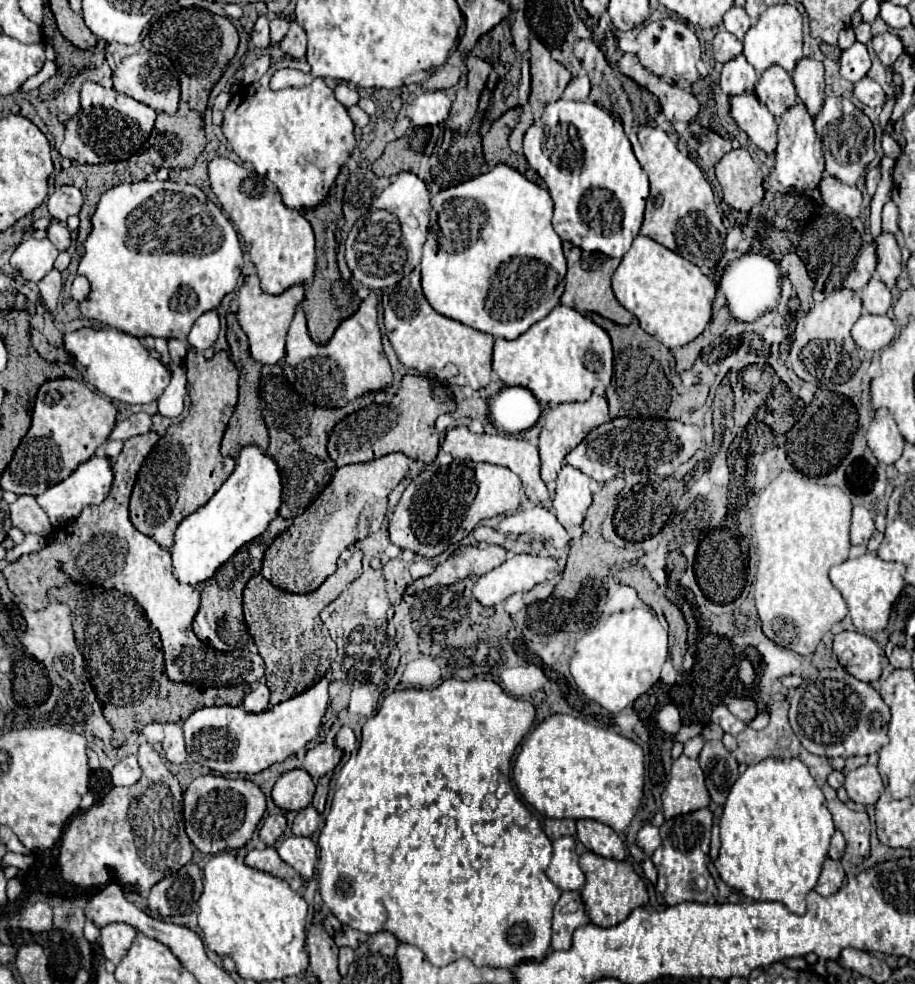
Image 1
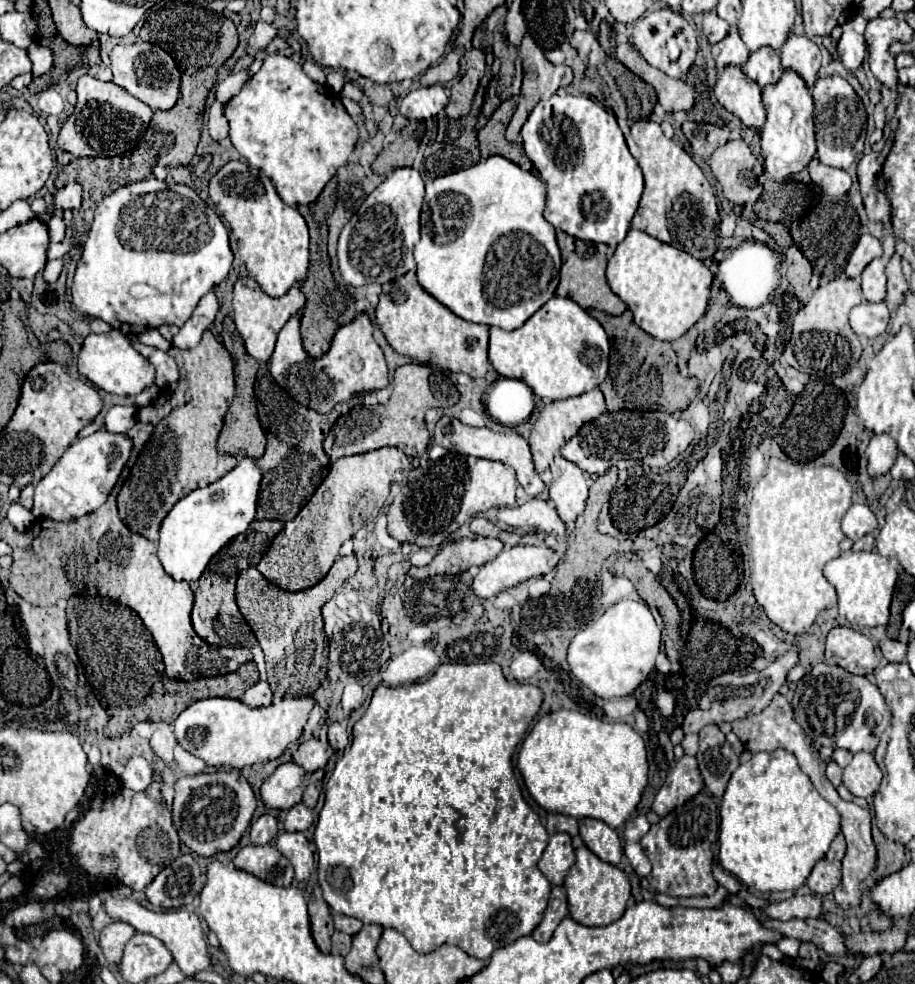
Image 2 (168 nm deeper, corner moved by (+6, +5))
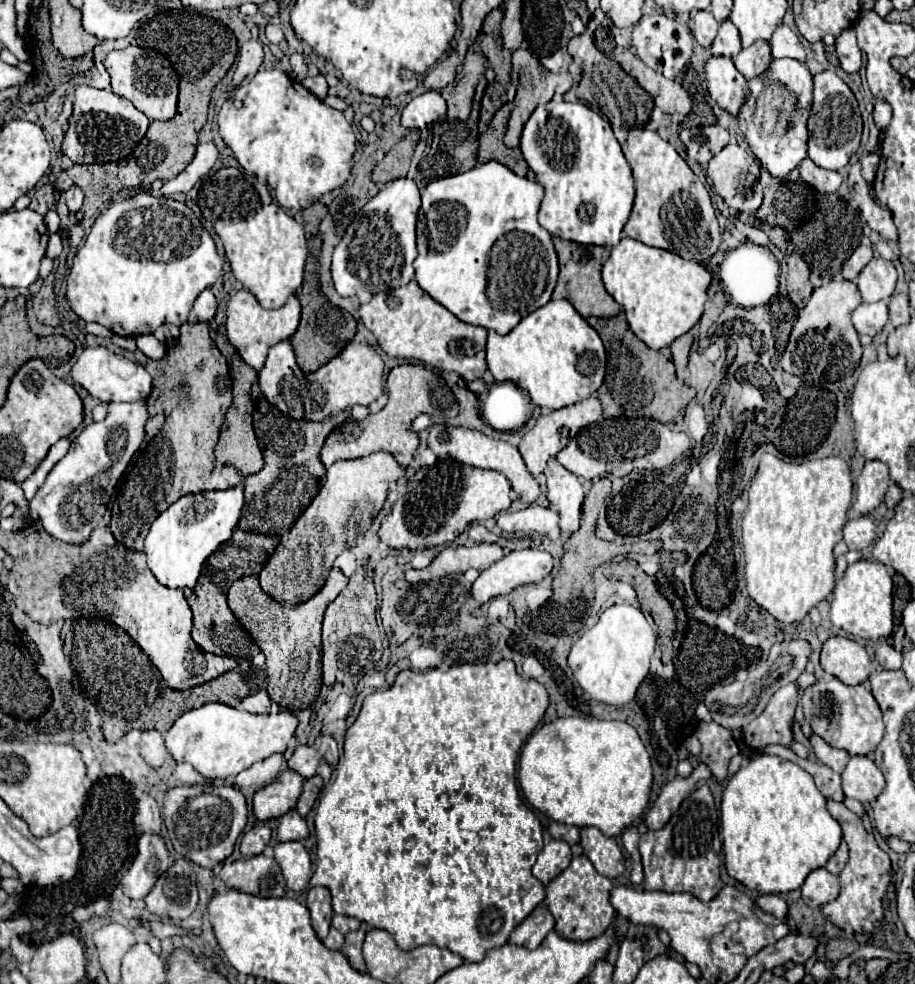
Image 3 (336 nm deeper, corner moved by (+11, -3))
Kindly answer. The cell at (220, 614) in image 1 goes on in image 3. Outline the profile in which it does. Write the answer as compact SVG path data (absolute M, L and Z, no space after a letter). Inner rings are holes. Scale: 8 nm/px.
M235 530L233 538L221 544L205 562L203 574L199 576L195 588L185 590L185 598L193 610L193 640L211 654L219 656L231 656L235 660L249 658L249 648L253 644L251 636L235 622L233 612L227 606L227 590L229 586L241 578L241 576L257 576L269 556L273 554L275 546L279 544L279 536L269 534L255 534L255 532L243 532ZM225 590L225 592L223 592Z

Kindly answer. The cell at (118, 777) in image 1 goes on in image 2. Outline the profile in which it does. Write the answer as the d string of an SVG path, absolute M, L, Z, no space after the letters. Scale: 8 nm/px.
M134 756L126 764L126 770L122 774L122 784L134 792L142 792L152 784L152 772L154 770L150 768L150 764L144 758Z

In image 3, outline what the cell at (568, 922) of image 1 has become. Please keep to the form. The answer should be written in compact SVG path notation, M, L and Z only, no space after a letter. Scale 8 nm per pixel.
M539 904L531 912L531 916L513 930L509 942L525 948L537 948L553 928L555 928L553 914L543 904Z

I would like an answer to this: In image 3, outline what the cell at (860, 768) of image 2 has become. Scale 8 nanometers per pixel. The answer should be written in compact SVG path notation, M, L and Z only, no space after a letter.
M853 756L845 766L841 778L843 778L845 796L861 804L875 802L885 786L881 770L867 756Z

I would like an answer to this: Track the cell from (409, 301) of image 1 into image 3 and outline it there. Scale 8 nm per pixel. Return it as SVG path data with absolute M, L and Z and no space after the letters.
M415 280L391 292L375 294L371 302L361 304L359 314L365 328L373 332L379 346L389 356L413 360L435 370L457 372L465 382L481 378L487 370L487 330L457 320L447 308L443 308L427 292L423 292Z

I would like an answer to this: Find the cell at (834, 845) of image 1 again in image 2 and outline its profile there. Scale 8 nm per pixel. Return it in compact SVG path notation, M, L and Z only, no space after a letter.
M838 834L836 840L832 842L832 846L830 846L826 858L828 858L828 860L842 860L844 854L846 854L846 840L844 840L842 834Z

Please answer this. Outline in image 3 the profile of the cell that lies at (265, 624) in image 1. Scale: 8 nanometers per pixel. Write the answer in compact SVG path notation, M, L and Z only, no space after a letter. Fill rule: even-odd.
M333 568L325 586L311 596L309 600L285 608L275 602L269 594L265 594L255 576L243 576L235 580L227 592L229 608L235 618L245 626L245 630L253 636L257 646L267 658L267 692L273 702L291 712L305 710L313 704L321 688L321 620L327 604L337 598L337 594L347 586L347 576ZM293 658L293 672L291 672Z

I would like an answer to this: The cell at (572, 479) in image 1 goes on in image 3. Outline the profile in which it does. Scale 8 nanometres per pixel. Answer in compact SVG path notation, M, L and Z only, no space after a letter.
M555 458L547 462L547 498L559 512L559 528L565 536L573 534L579 528L583 488L575 474L565 470Z

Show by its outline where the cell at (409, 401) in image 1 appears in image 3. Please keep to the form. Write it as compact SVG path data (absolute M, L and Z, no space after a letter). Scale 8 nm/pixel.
M401 364L393 368L389 372L387 386L391 386L389 402L379 414L371 414L365 420L349 418L327 436L321 450L321 462L325 464L325 468L329 468L337 460L363 458L379 450L393 454L401 466L409 466L419 446L419 436L411 430L411 422L423 412L431 416L439 416L455 408L455 396L447 386L447 382L439 374L419 364Z

